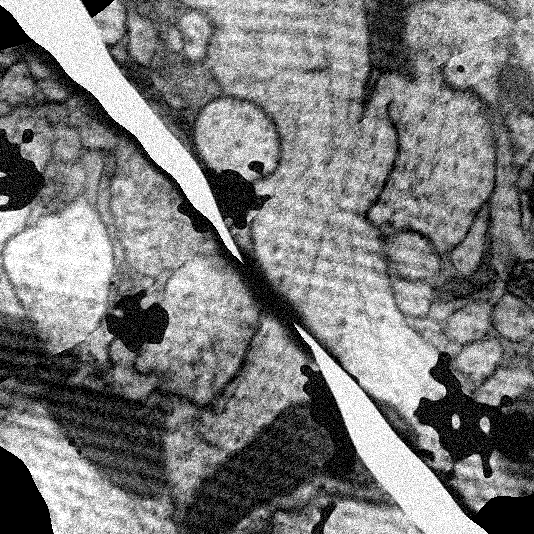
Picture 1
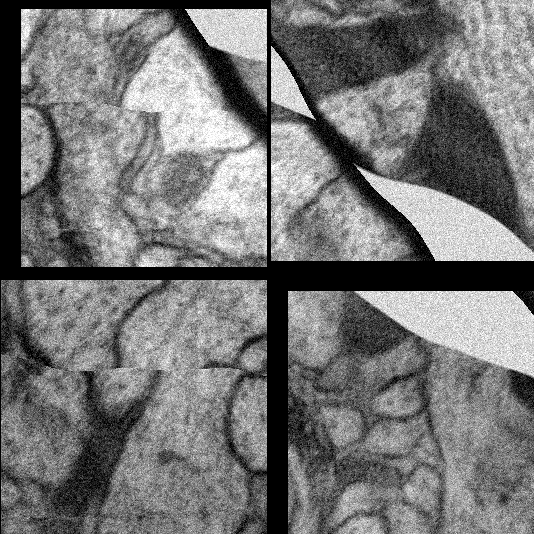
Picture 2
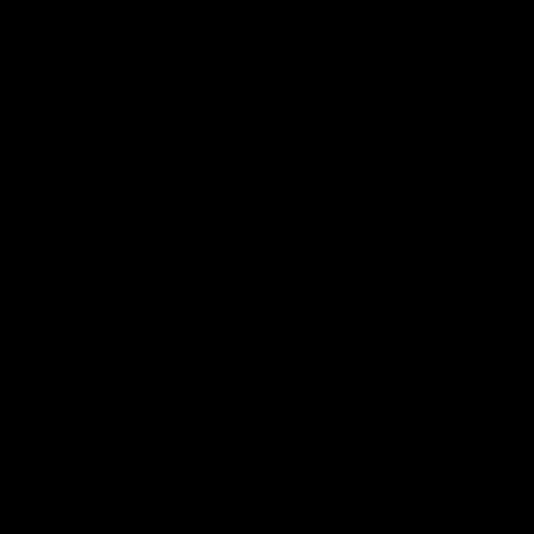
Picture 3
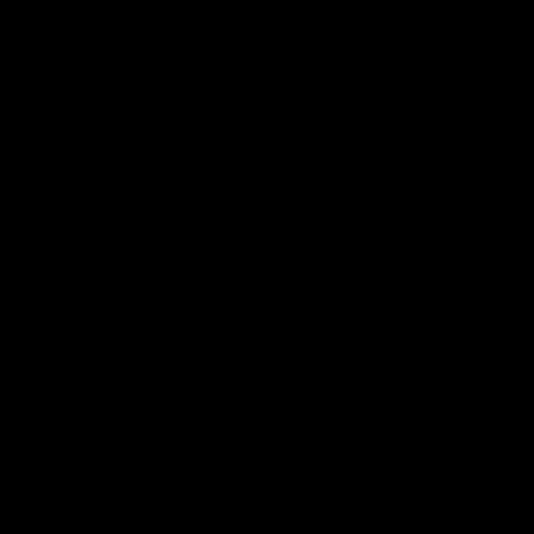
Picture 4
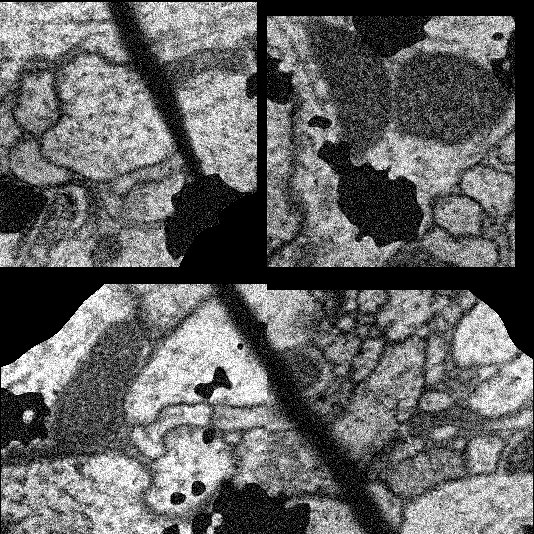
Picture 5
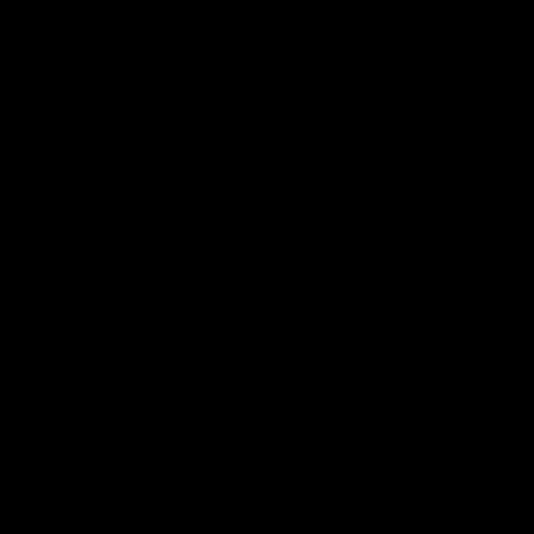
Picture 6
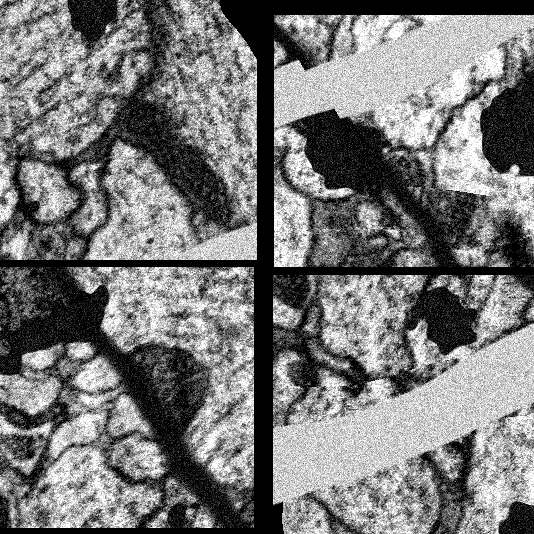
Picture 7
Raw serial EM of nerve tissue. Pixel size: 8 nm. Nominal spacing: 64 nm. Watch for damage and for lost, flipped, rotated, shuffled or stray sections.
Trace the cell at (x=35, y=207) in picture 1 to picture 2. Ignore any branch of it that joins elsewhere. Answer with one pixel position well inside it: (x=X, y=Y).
(x=179, y=180)

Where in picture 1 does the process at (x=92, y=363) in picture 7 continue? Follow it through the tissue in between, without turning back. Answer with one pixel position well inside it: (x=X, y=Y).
(x=472, y=321)

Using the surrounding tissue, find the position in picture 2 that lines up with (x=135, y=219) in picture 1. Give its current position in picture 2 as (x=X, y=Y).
(x=127, y=115)

